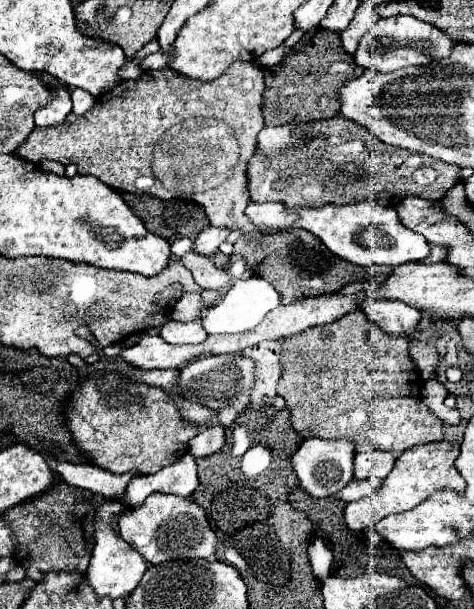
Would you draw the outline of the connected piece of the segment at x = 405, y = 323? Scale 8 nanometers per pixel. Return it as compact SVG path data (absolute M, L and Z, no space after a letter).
M370 297L362 303L362 309L380 329L384 329L384 333L408 339L414 339L414 333L422 319L422 313L418 309L400 301L382 301Z

